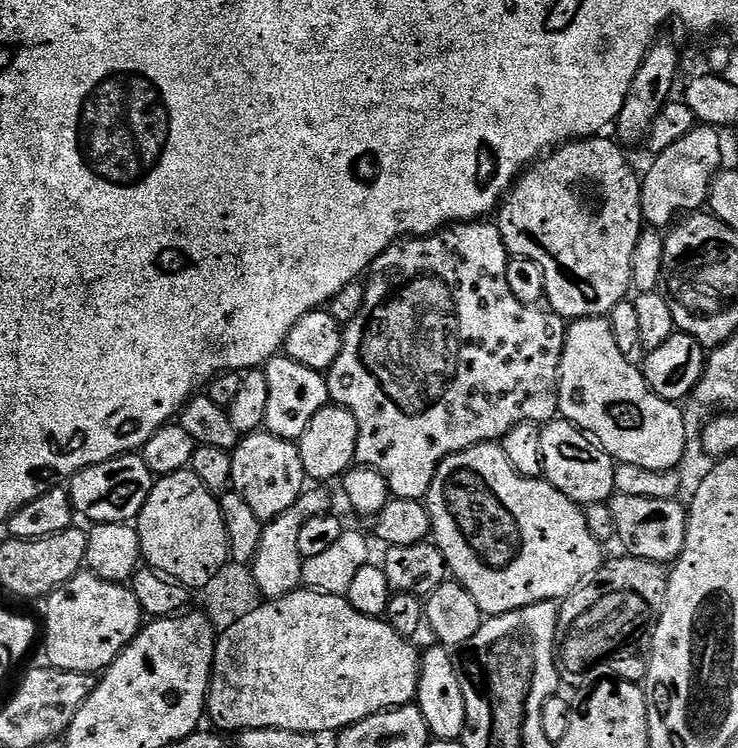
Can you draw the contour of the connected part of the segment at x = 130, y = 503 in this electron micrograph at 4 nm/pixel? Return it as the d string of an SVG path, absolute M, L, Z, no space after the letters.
M125 454L116 456L101 464L83 468L71 477L67 485L72 497L72 507L92 524L123 524L135 521L144 510L144 503L150 494L154 477L146 466L143 455Z

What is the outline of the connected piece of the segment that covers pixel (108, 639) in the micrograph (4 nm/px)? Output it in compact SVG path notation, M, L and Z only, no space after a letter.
M81 570L74 578L70 578L60 588L54 589L46 597L48 605L44 608L44 624L42 620L42 648L48 655L47 663L53 668L61 668L67 672L83 672L100 674L122 654L124 647L140 633L142 613L138 598L131 587L124 584L111 584L109 580L98 578L92 572Z

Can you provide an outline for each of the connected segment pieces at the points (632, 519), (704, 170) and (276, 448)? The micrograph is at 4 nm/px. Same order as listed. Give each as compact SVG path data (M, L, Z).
M619 494L613 495L610 503L612 506L612 513L614 514L614 526L616 527L615 539L620 540L620 544L624 547L623 551L629 556L636 556L640 560L649 560L661 566L668 566L675 562L676 559L682 554L682 550L686 546L686 526L688 525L688 510L682 503L679 504L679 499L673 498L667 500L666 498L634 498L633 496L621 496Z
M693 126L686 138L655 153L653 160L656 161L649 166L648 173L643 173L640 186L640 205L645 221L651 227L657 230L667 229L681 214L699 213L703 209L700 207L709 203L712 181L722 168L720 136L716 132L719 131L712 126Z
M261 430L241 435L240 440L230 453L232 465L230 474L232 475L231 491L237 492L258 514L261 522L267 522L278 518L306 490L306 477L302 466L302 454L299 447L293 441L275 436L273 432Z

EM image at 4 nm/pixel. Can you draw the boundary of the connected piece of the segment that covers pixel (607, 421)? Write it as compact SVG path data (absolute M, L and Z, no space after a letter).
M607 319L574 320L564 333L564 353L560 363L559 415L588 433L617 464L642 466L643 469L671 471L679 469L680 459L688 448L688 424L679 403L662 398L650 390L643 371L622 358L618 342L614 342L612 325Z

